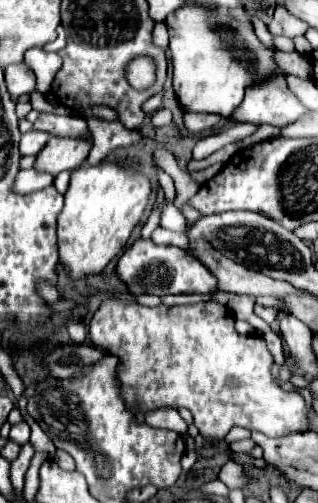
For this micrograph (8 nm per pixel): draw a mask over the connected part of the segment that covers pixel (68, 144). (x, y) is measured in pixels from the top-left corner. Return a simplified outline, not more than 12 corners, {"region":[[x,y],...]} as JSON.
{"region":[[52,136],[34,168],[58,176],[82,166],[92,136]]}

